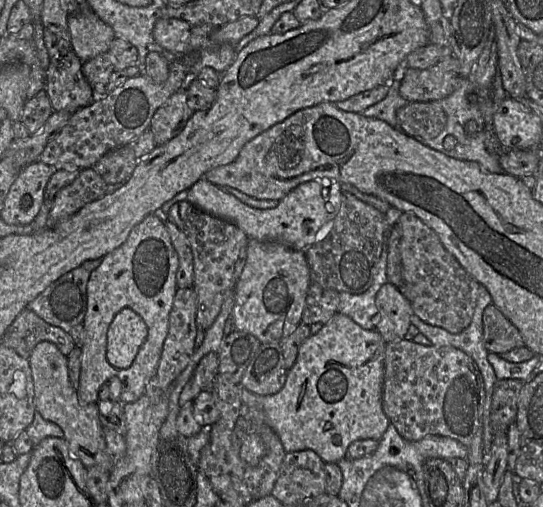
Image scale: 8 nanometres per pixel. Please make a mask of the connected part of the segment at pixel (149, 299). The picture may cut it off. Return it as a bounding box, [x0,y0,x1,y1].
[77,213,179,405]

